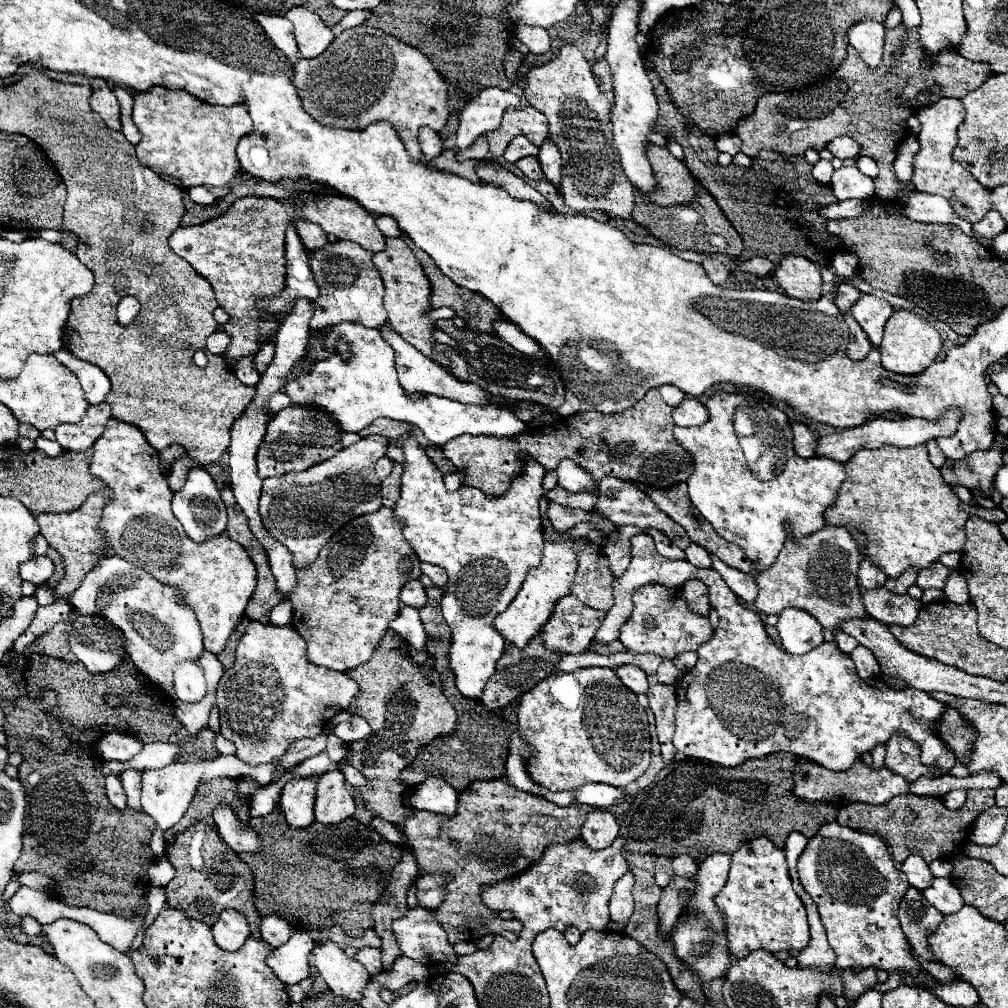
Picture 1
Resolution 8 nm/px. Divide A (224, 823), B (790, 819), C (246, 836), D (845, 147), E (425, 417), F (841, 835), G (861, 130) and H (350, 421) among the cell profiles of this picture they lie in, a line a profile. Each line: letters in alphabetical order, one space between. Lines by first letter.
A C
B
D
E H
F
G

